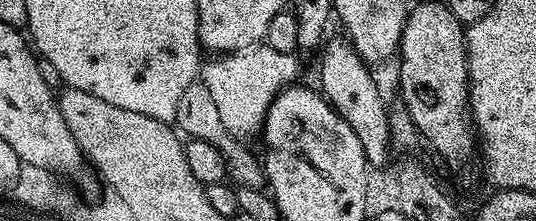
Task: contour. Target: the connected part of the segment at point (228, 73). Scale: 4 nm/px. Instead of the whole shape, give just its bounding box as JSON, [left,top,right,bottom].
[202,43,300,139]

